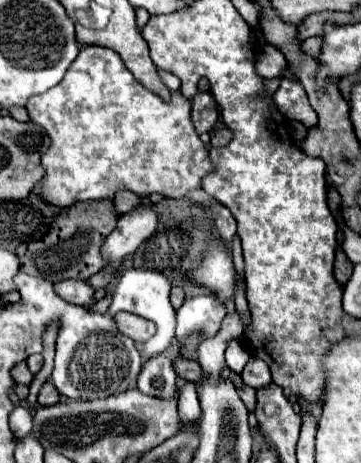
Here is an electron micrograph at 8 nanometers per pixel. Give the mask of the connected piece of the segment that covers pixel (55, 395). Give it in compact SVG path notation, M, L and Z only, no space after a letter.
M46 381L44 387L40 389L38 403L40 405L56 405L56 403L60 403L60 393L58 393L58 389L50 381Z

